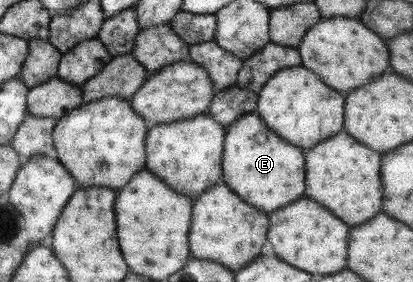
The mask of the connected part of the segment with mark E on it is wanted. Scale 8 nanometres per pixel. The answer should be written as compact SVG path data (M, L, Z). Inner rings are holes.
M255 112L249 113L226 128L222 144L220 182L243 202L267 214L304 196L304 160L303 151L279 139Z

